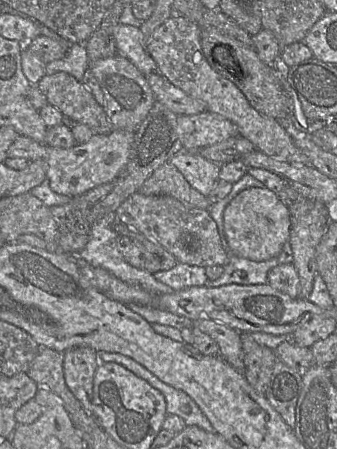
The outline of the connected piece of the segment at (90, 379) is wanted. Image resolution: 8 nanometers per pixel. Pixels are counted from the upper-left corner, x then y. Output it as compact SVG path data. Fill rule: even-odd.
M74 347L64 352L65 382L89 413L92 413L94 375L99 365L97 352L90 347Z

